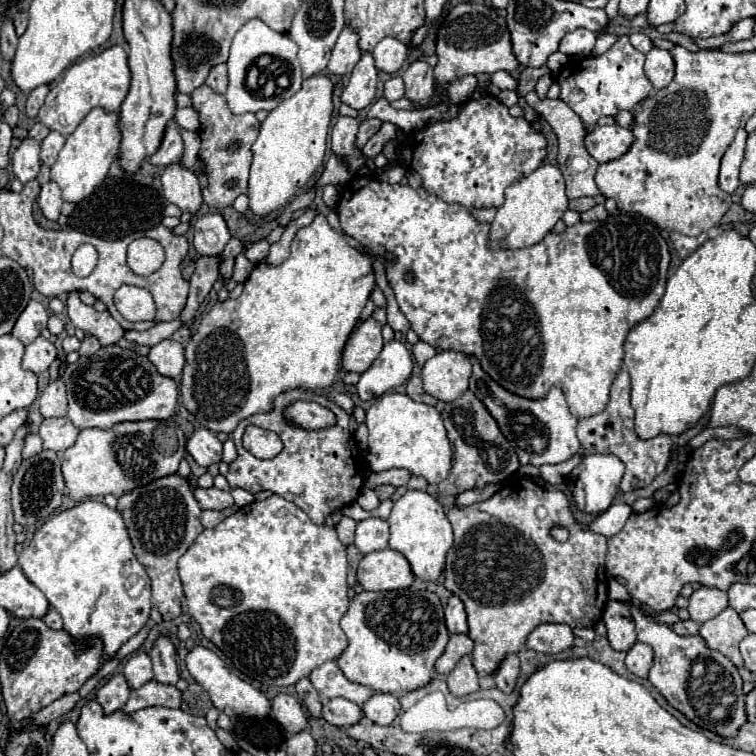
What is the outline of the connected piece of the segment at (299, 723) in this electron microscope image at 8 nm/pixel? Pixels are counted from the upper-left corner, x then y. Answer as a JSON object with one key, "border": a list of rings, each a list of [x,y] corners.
{"border":[[[281,693],[273,699],[273,717],[291,735],[307,729],[307,715],[305,715],[301,703],[293,695]]]}

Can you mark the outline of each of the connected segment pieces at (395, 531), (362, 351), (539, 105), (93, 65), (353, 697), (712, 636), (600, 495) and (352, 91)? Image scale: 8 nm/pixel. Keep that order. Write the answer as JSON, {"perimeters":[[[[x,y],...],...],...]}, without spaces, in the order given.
{"perimeters":[[[[407,491],[399,501],[395,501],[387,523],[391,525],[389,547],[409,561],[413,575],[423,581],[437,581],[445,565],[445,555],[453,545],[451,523],[447,521],[441,503],[425,491]]],[[[365,319],[349,337],[345,351],[343,351],[343,369],[363,373],[371,367],[377,359],[379,351],[383,349],[381,325],[375,319]]],[[[529,91],[525,95],[527,105],[531,105],[537,113],[543,115],[543,119],[553,127],[557,139],[559,139],[559,155],[557,155],[557,163],[559,169],[565,177],[565,185],[567,185],[567,197],[569,199],[577,199],[577,197],[597,197],[599,189],[595,185],[595,171],[599,167],[599,163],[587,153],[585,145],[583,145],[583,137],[585,137],[585,129],[583,123],[579,119],[579,115],[575,115],[561,99],[539,99],[535,91]]],[[[113,45],[105,49],[99,55],[85,57],[73,67],[65,71],[59,83],[55,83],[39,109],[39,121],[45,123],[49,129],[59,131],[61,135],[71,135],[75,127],[81,123],[81,119],[95,107],[105,109],[107,113],[113,113],[121,107],[127,91],[129,91],[129,81],[131,81],[131,71],[127,67],[127,53],[121,45]]],[[[327,661],[321,667],[317,667],[309,679],[311,679],[313,687],[319,691],[319,695],[329,697],[329,699],[331,697],[345,697],[357,705],[363,705],[373,695],[373,691],[369,687],[351,683],[341,673],[341,669],[337,667],[335,661]]],[[[731,607],[721,611],[717,617],[705,621],[701,625],[699,635],[707,641],[707,645],[733,661],[735,667],[743,667],[743,659],[739,653],[739,643],[749,635],[743,625],[739,613]]],[[[587,455],[569,475],[575,505],[585,513],[603,513],[609,509],[625,465],[615,455]]],[[[363,53],[363,57],[359,59],[359,63],[351,73],[351,79],[341,95],[341,101],[361,111],[373,103],[375,91],[377,91],[377,69],[373,65],[371,53]]]]}

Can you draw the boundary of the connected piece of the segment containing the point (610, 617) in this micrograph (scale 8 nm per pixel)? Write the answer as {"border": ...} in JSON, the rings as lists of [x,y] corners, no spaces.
{"border":[[[609,601],[603,613],[603,623],[607,625],[607,639],[617,651],[627,651],[631,641],[637,641],[631,609],[625,603]]]}

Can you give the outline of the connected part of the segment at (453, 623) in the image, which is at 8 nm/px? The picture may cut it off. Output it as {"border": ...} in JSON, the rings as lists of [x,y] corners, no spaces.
{"border":[[[453,595],[445,605],[445,625],[449,633],[467,633],[469,629],[463,601],[457,595]]]}

